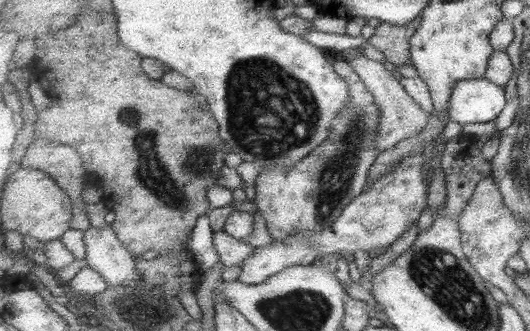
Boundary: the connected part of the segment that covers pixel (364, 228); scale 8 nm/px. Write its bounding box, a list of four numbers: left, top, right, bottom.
[238,154,431,285]

